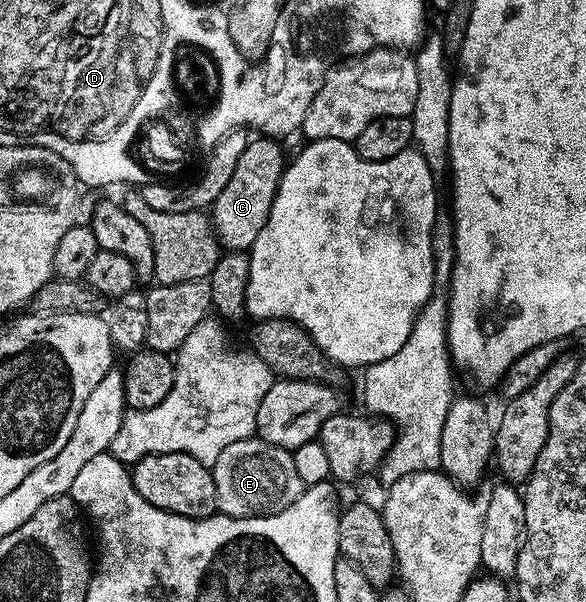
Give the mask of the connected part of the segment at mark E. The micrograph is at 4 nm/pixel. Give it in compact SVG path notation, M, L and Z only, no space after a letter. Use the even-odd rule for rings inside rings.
M253 437L234 441L218 453L218 461L210 465L216 490L216 505L221 515L235 519L273 515L298 501L304 495L305 485L298 477L293 452L285 447L270 445L264 439Z

